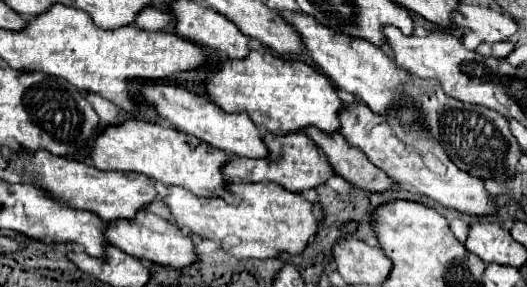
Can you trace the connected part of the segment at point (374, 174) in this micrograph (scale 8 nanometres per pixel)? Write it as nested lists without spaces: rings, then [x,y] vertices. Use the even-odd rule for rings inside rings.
[[[308,127],[304,133],[308,133],[308,137],[316,141],[320,149],[324,149],[332,167],[336,167],[334,171],[340,173],[354,187],[370,193],[384,193],[398,189],[394,179],[388,179],[384,171],[374,167],[368,161],[368,157],[360,149],[352,147],[340,133],[326,135],[316,127]]]

